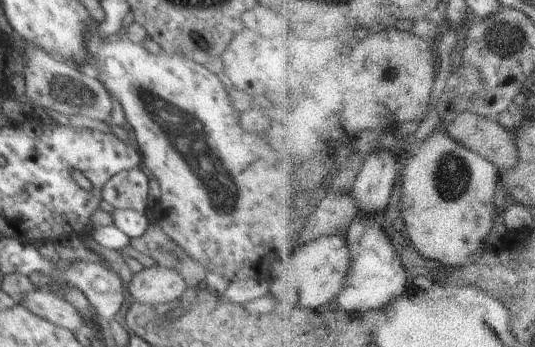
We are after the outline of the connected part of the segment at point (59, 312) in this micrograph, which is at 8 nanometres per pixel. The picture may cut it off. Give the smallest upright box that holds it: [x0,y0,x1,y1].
[16,290,84,331]

